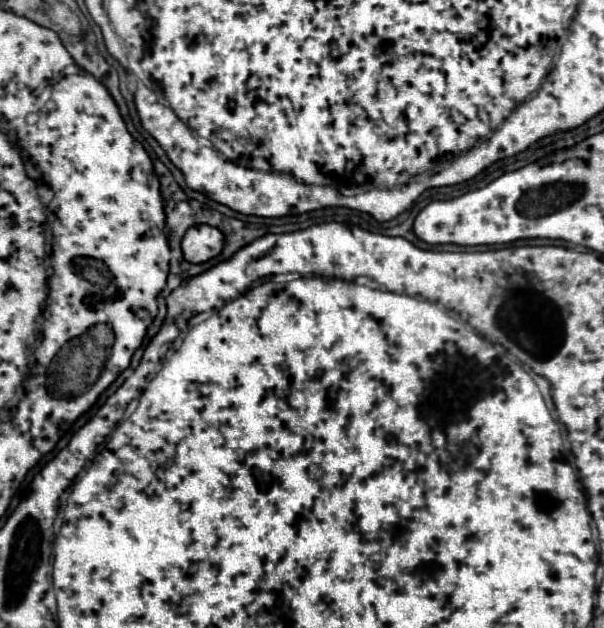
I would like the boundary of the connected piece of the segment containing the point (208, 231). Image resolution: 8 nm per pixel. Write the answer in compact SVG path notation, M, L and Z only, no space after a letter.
M208 224L192 226L182 238L184 260L190 264L202 264L216 258L224 250L224 234Z

